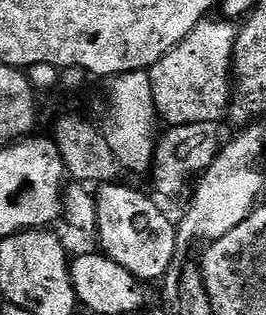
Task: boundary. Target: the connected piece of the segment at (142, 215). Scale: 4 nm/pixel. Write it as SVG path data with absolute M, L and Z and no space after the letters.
M119 181L101 185L95 191L97 202L97 228L95 235L100 236L99 249L114 264L122 264L126 272L130 272L134 277L139 278L145 284L163 279L170 267L177 261L178 251L176 248L177 223L168 219L160 211L160 206L152 198L147 198L140 190L135 190L132 186L120 186Z

